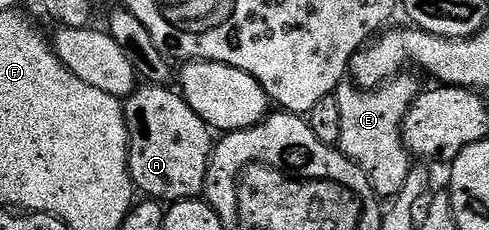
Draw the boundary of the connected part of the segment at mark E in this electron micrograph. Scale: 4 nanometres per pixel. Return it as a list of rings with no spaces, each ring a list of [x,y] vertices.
[[[400,75],[377,89],[361,89],[354,84],[344,83],[333,94],[341,107],[341,139],[337,148],[354,165],[361,167],[376,197],[380,199],[398,197],[413,168],[413,158],[403,145],[403,120],[419,96],[421,86],[407,76]]]

